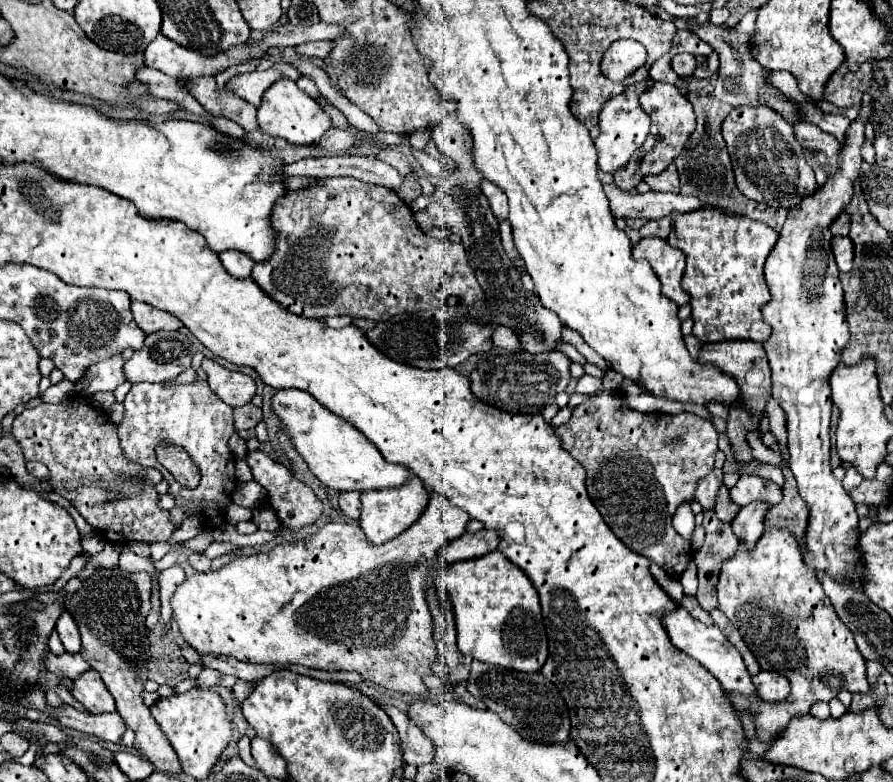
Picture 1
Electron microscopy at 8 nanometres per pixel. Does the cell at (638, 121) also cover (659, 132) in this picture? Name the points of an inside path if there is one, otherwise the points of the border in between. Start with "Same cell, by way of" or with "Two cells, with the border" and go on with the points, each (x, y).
Two cells, with the border (613, 174), (628, 163), (632, 155), (644, 144), (648, 136), (651, 121), (649, 115), (642, 109), (639, 102), (640, 95), (646, 91), (648, 85)

